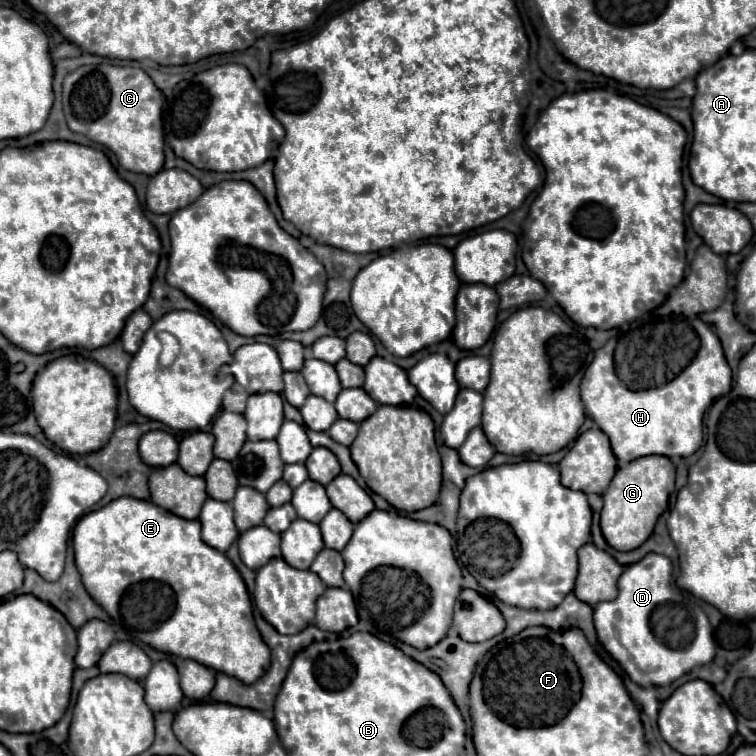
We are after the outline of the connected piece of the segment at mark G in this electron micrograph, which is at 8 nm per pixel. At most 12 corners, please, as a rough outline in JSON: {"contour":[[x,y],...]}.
{"contour":[[649,455],[615,473],[601,529],[633,551],[668,508],[675,467]]}

